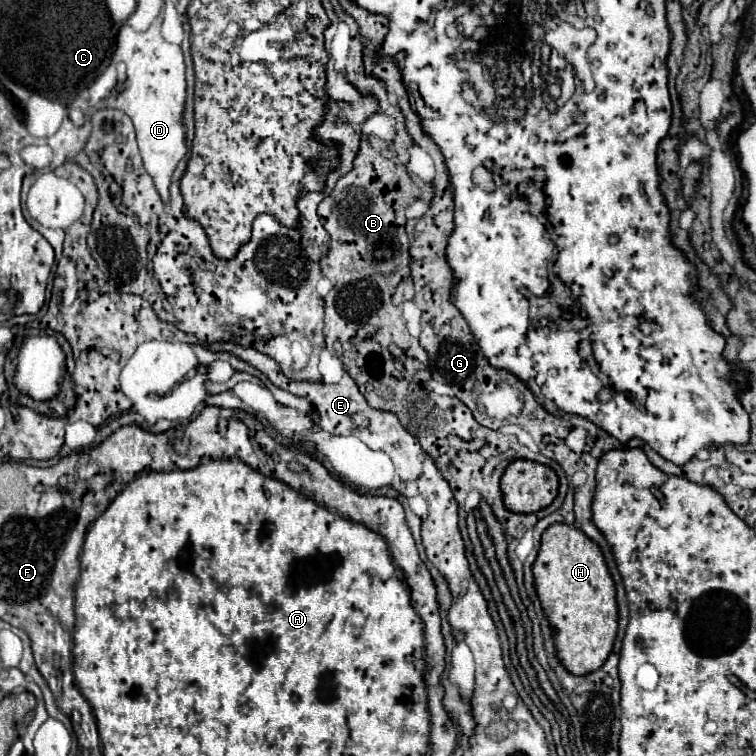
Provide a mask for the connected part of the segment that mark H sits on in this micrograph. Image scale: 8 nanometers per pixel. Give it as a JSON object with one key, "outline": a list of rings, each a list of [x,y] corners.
{"outline":[[[554,523],[542,535],[542,547],[538,551],[532,571],[534,571],[536,591],[542,601],[544,613],[552,629],[556,629],[554,641],[556,641],[556,649],[562,665],[574,675],[596,671],[612,653],[612,645],[618,631],[616,587],[614,587],[614,579],[608,573],[608,565],[604,561],[600,547],[590,537],[586,537],[578,527],[566,525],[566,523]]]}

